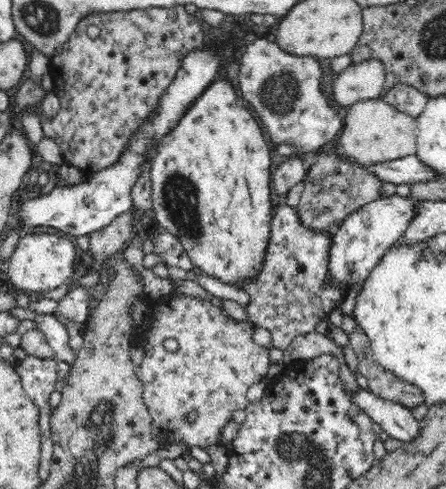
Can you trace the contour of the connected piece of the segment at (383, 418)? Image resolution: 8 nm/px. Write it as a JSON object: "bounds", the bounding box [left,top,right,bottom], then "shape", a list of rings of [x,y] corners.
{"bounds":[344,388,421,443],"shape":[[[368,388],[344,389],[350,401],[360,407],[390,438],[403,443],[419,438],[421,424],[404,405],[380,398]]]}

